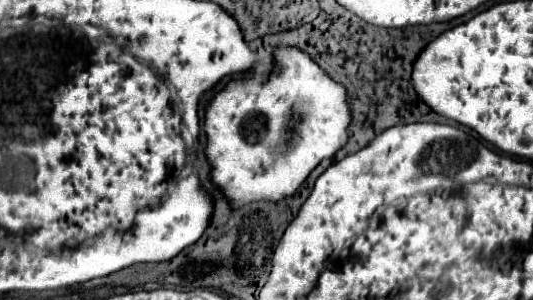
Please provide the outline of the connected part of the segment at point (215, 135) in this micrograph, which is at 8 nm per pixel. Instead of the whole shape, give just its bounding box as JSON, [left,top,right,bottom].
[205,45,351,211]

